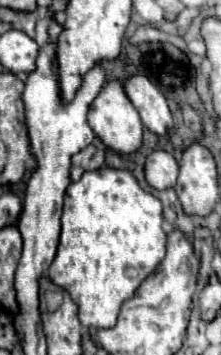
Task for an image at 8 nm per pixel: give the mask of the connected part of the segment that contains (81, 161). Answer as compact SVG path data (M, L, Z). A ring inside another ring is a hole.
M88 145L72 157L72 181L78 181L84 171L94 171L104 165L104 149L96 145Z

